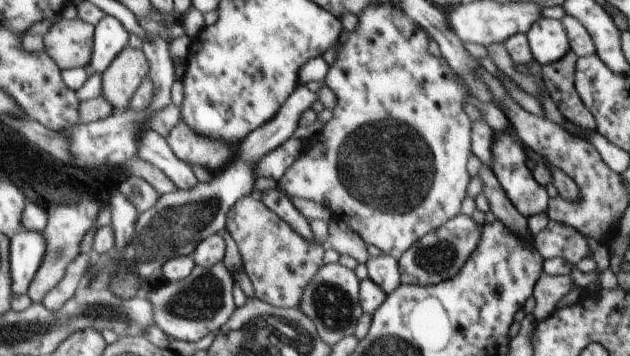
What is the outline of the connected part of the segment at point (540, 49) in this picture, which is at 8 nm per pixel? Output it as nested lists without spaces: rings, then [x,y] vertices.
[[[542,17],[526,33],[533,58],[542,65],[558,62],[571,50],[566,29],[560,17]]]

